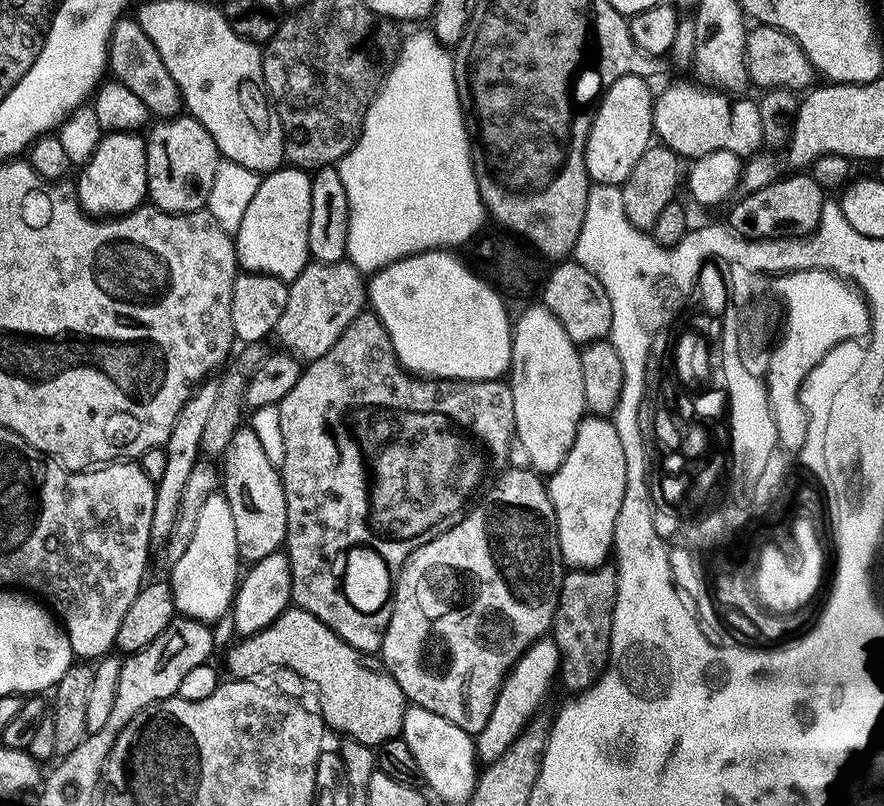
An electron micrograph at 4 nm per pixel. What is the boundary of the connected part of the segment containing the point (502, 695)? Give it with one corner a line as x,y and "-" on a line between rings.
541,638
533,642
518,658
500,688
498,698
494,702
494,710
490,710
490,718
486,726
475,737
474,743
479,759
484,762
497,760
524,733
524,729
536,719
548,691
552,688
552,680
557,679
560,670
558,646
550,638

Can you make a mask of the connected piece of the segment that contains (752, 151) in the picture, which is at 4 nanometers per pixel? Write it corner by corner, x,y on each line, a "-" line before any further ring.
696,82
691,83
672,84
655,97
652,127
659,143
689,161
699,160
700,157
714,154
718,150
726,150
741,158
754,156
761,151
764,135
762,118
758,114
755,99
736,100
740,98
720,90
709,90

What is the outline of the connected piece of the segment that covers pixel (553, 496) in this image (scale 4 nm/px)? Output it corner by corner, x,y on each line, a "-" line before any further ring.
585,415
557,472
547,477
550,502
556,507
560,553
569,569
599,568
613,551
614,526
626,494
626,453
611,419

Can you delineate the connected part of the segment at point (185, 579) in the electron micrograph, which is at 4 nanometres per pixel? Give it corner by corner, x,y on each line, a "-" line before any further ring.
217,490
213,496
206,498
206,503
198,514
198,523
194,525
194,538
190,538
190,546
186,546
186,554
182,554
182,558
174,561
171,568
170,583
179,615
205,622
220,620
223,616
225,619
229,615
238,581
242,576
242,561
240,547
234,534
234,514
230,514
230,502
226,502
223,491

